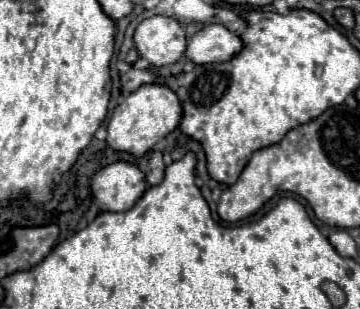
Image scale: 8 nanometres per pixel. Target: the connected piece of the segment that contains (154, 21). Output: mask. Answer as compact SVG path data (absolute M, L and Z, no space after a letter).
M152 16L138 24L134 42L142 58L154 66L178 62L186 52L186 30L174 18Z

